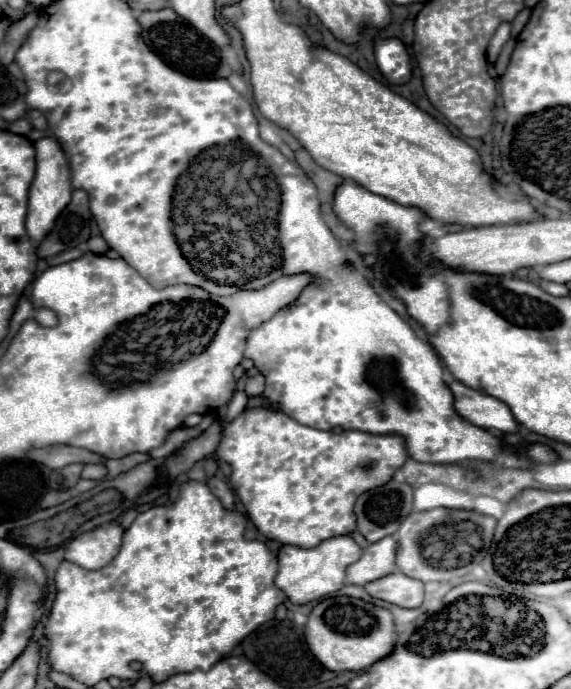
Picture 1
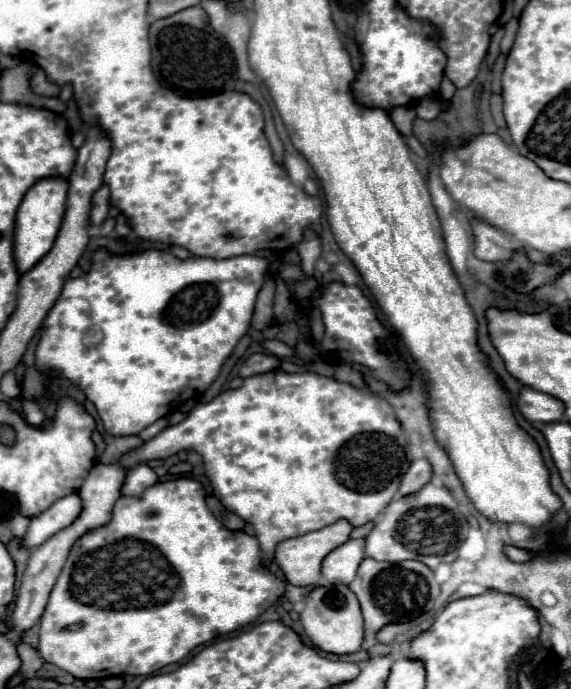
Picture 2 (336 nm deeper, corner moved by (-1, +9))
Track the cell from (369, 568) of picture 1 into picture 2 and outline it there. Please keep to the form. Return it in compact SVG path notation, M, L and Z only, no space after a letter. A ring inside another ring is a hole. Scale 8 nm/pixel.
M351 539L331 551L323 561L323 577L329 583L349 585L365 559L365 539Z

